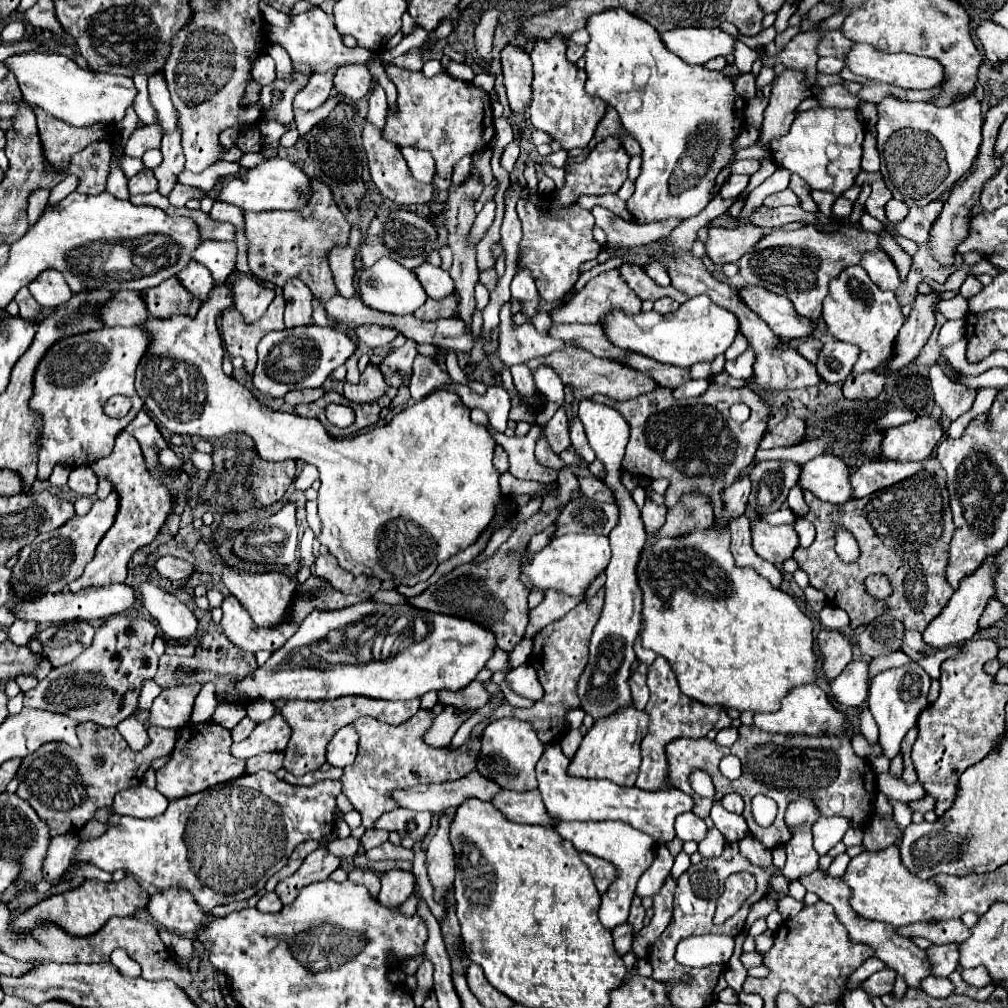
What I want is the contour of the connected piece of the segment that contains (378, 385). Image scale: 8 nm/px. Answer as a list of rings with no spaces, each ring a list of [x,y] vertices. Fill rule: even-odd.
[[[367,365],[365,371],[361,373],[361,383],[359,385],[345,383],[343,395],[345,395],[345,399],[359,403],[359,405],[377,403],[383,395],[387,395],[389,399],[395,399],[397,387],[387,385],[381,371],[375,371],[375,365]]]

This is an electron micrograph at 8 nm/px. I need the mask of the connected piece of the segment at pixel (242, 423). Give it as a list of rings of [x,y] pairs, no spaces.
[[[223,283],[221,287],[215,287],[211,291],[197,317],[147,317],[143,327],[149,333],[149,347],[143,363],[135,373],[135,389],[145,401],[147,413],[151,413],[171,433],[211,439],[241,431],[255,441],[257,453],[265,461],[301,459],[315,465],[321,479],[321,493],[317,497],[321,535],[317,535],[317,541],[325,545],[329,553],[337,557],[339,565],[351,571],[355,577],[365,573],[375,575],[381,581],[391,579],[395,581],[395,585],[417,585],[419,581],[427,581],[435,573],[439,563],[447,561],[449,557],[477,541],[477,537],[493,519],[495,503],[501,495],[501,473],[493,467],[491,461],[495,449],[493,437],[487,433],[485,425],[477,425],[469,419],[469,409],[461,403],[457,393],[439,389],[395,415],[393,421],[383,427],[369,429],[351,439],[333,439],[319,419],[273,411],[261,405],[243,385],[223,373],[221,363],[225,349],[215,319],[223,313],[225,307],[231,305],[231,291],[227,283]]]

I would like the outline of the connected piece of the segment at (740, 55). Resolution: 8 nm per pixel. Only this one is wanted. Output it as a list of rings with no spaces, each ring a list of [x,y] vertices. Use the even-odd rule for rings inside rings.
[[[737,43],[735,45],[735,51],[733,51],[733,55],[735,55],[735,65],[737,65],[737,69],[741,71],[741,73],[749,73],[751,71],[751,63],[757,59],[757,51],[755,49],[747,49],[747,47],[743,45],[743,43]]]

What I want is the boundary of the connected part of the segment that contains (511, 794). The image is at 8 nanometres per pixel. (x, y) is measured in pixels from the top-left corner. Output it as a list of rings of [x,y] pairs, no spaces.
[[[499,791],[491,799],[493,807],[501,811],[507,821],[513,823],[529,823],[529,825],[545,825],[547,827],[547,811],[543,811],[543,801],[539,791],[531,793],[515,793],[515,791]]]

